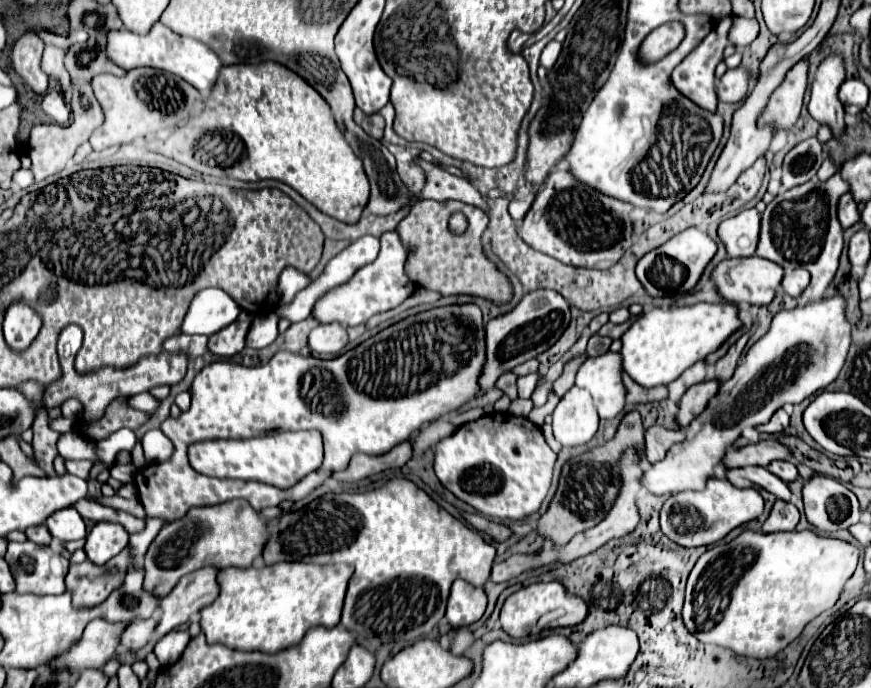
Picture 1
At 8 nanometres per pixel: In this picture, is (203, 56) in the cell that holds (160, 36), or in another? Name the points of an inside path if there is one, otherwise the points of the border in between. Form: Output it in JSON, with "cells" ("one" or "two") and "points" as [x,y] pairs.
{"cells":"one","points":[[176,59]]}

